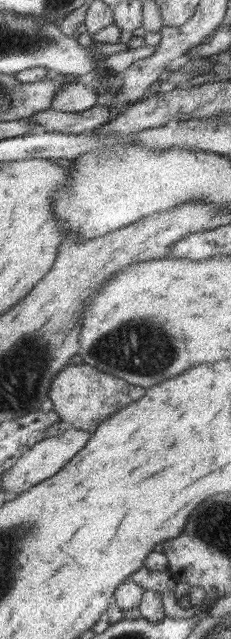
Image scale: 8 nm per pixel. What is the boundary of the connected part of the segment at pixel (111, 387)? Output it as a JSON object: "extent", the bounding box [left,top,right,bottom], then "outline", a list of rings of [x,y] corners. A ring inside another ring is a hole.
{"extent":[48,364,145,433],"outline":[[[68,364],[52,379],[48,396],[53,402],[53,411],[58,414],[60,421],[70,423],[72,429],[93,433],[107,417],[136,402],[145,395],[145,392],[145,388],[132,386],[87,364]]]}

